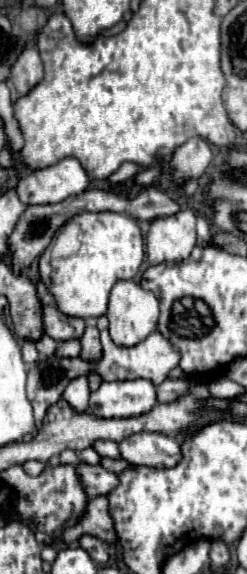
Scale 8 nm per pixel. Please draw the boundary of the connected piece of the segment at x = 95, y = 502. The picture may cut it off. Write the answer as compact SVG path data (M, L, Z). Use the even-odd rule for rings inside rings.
M98 496L88 502L88 508L86 508L86 514L82 516L82 520L76 526L64 530L64 542L70 544L84 534L92 534L108 544L114 544L118 540L106 496Z

